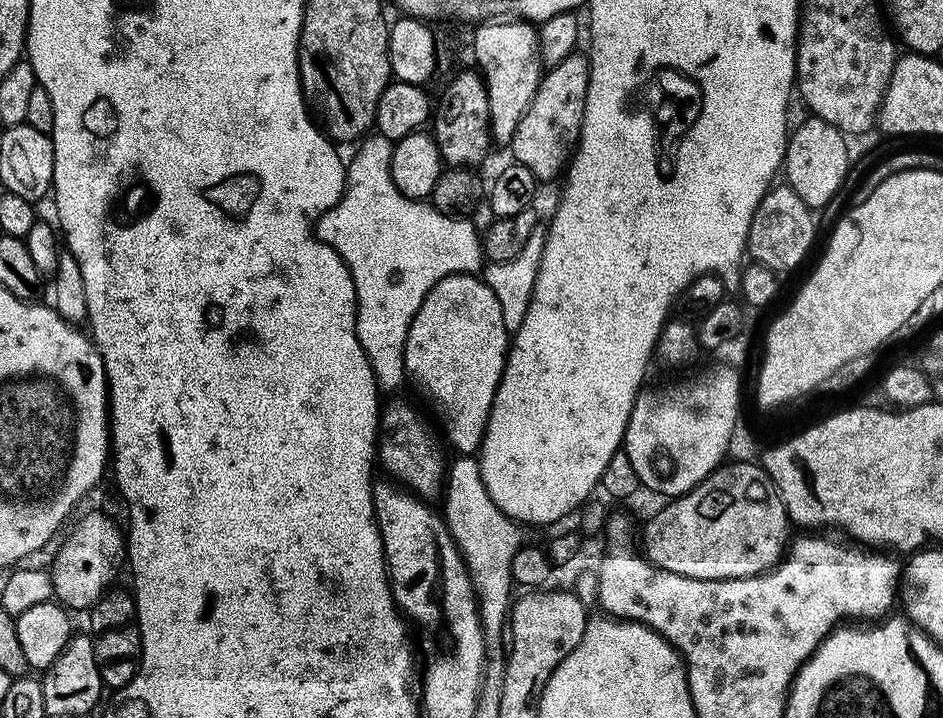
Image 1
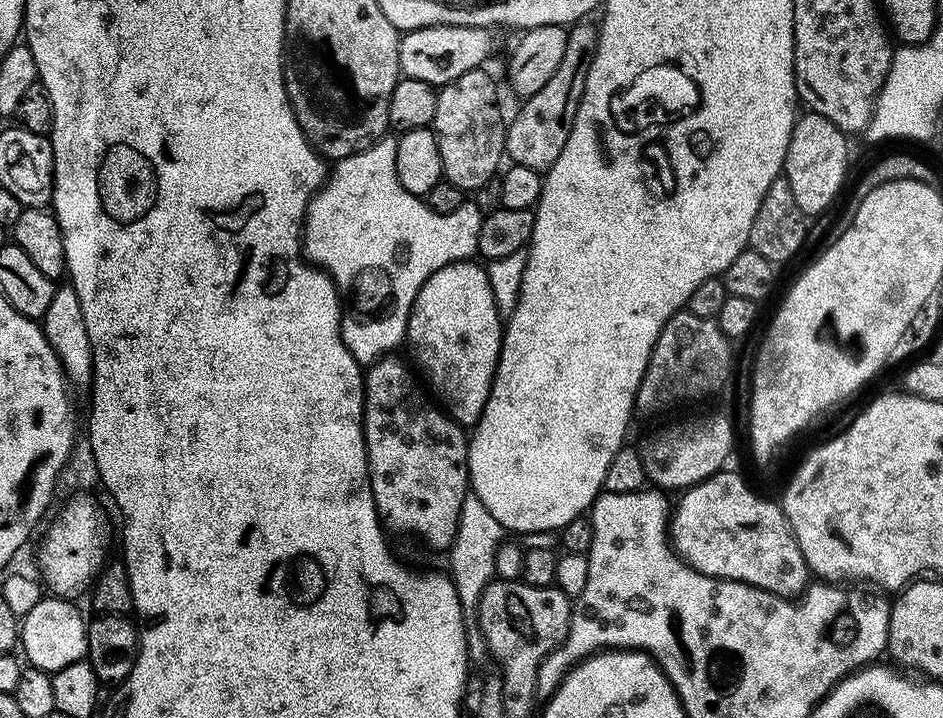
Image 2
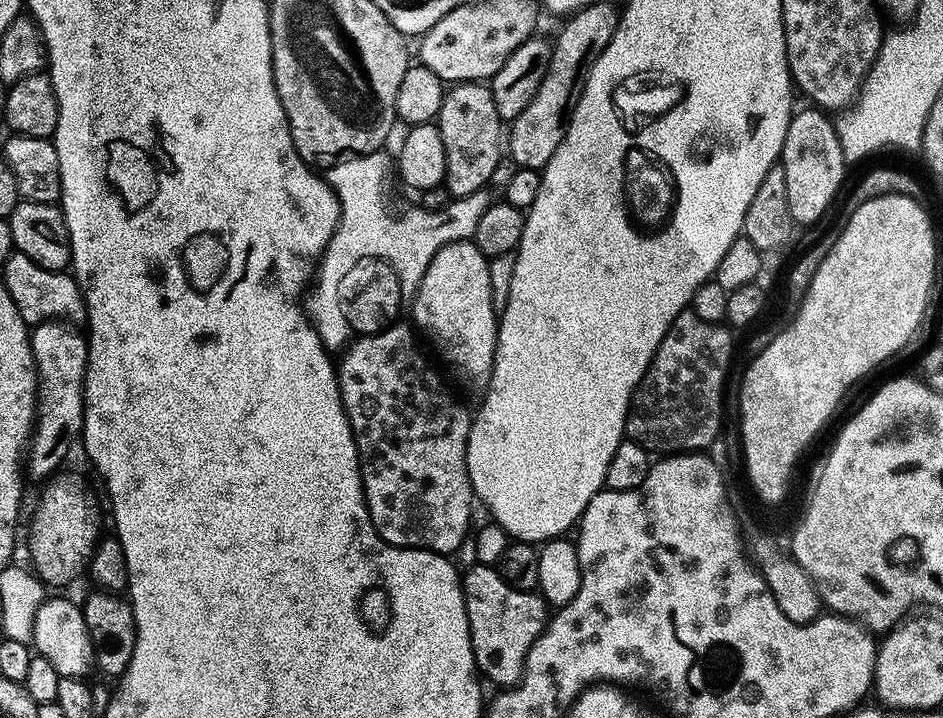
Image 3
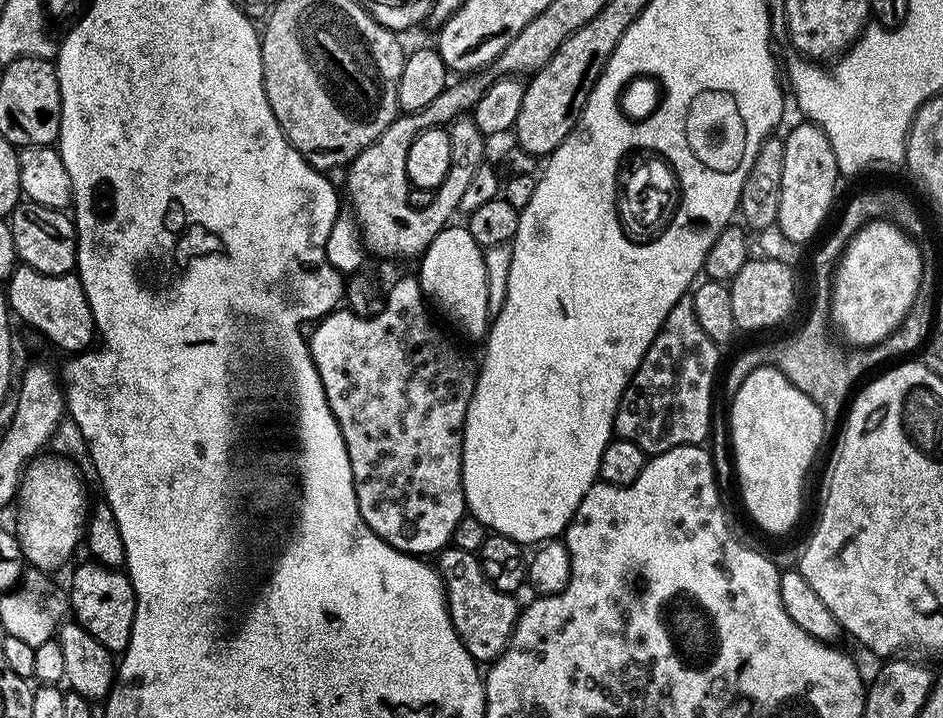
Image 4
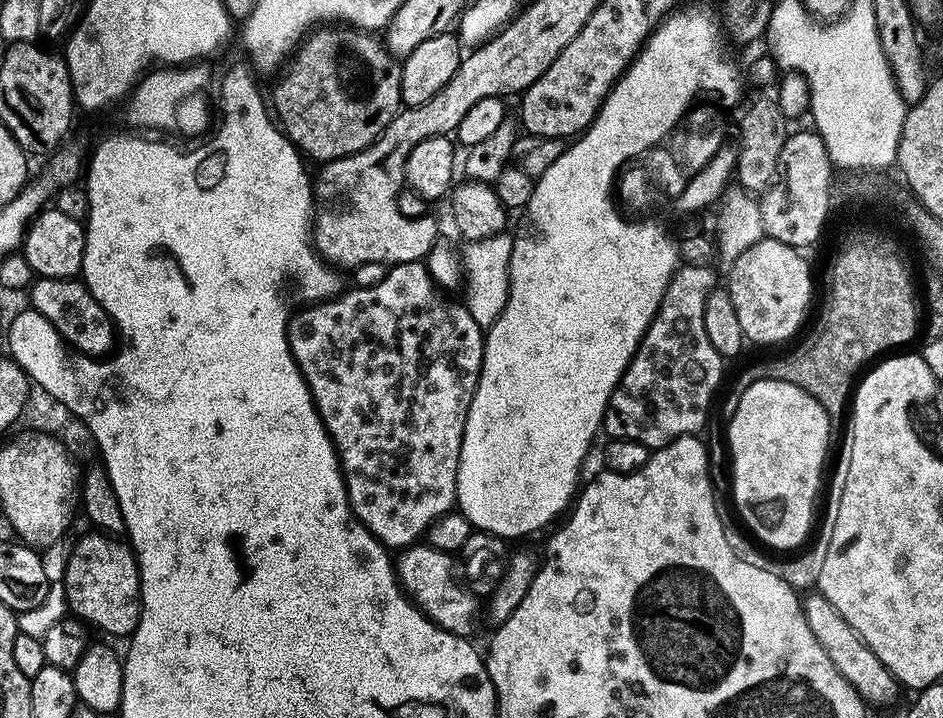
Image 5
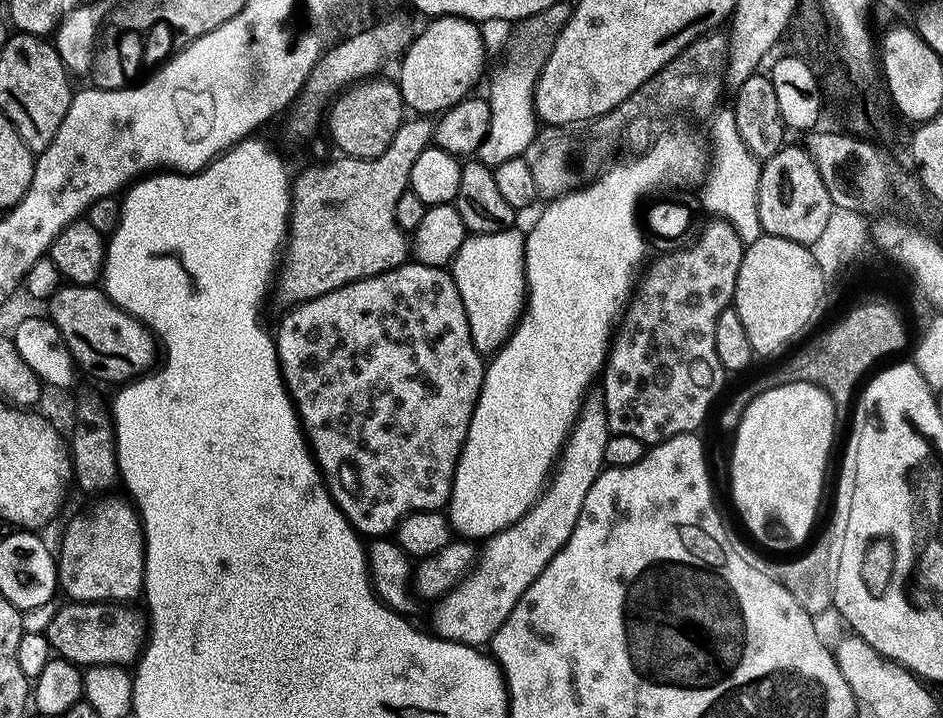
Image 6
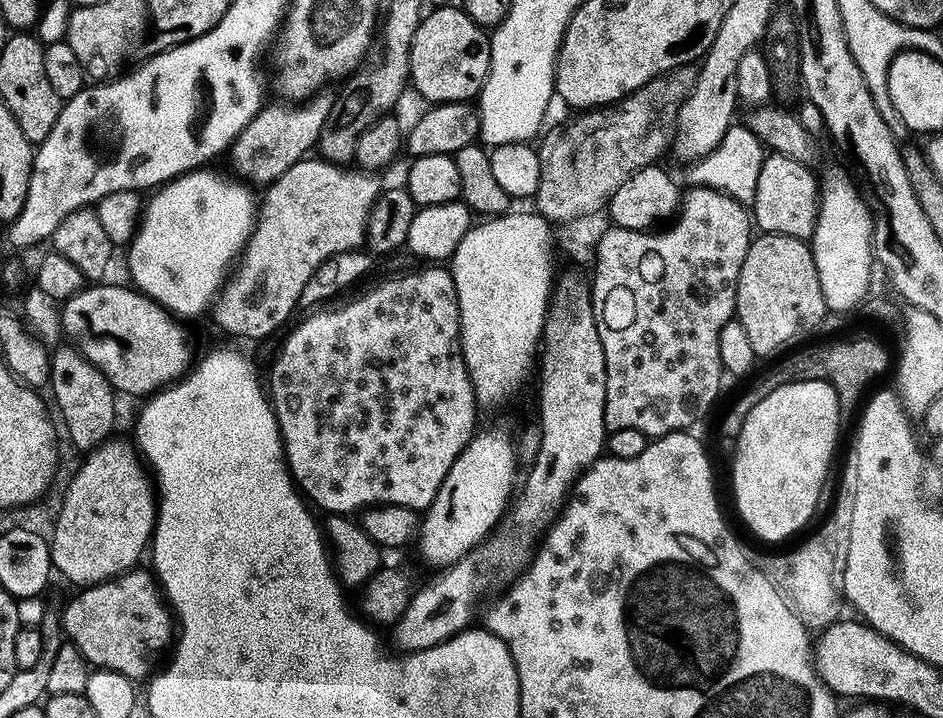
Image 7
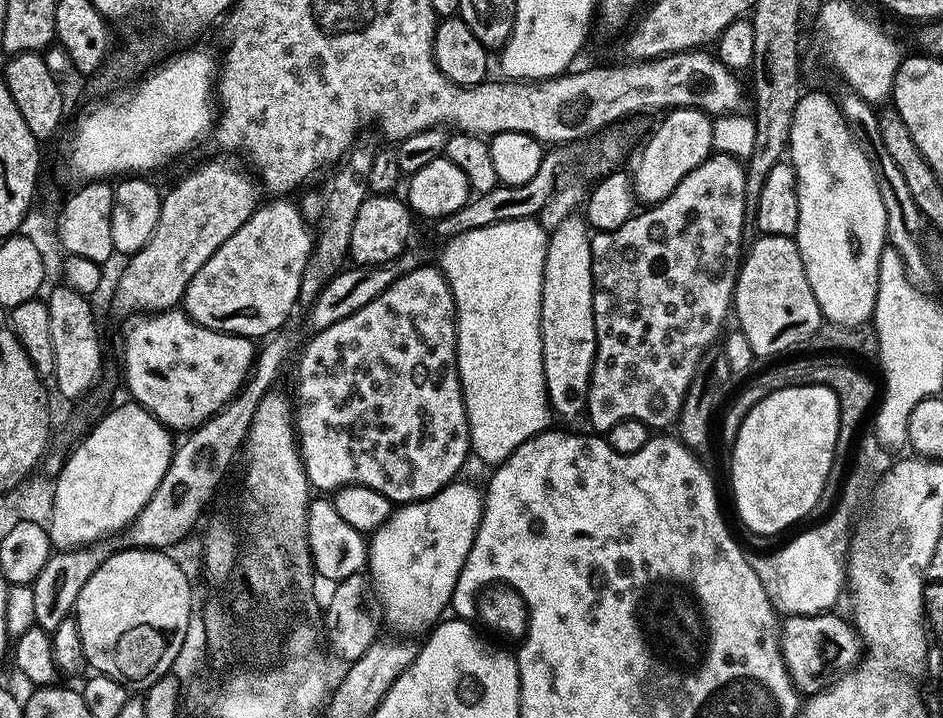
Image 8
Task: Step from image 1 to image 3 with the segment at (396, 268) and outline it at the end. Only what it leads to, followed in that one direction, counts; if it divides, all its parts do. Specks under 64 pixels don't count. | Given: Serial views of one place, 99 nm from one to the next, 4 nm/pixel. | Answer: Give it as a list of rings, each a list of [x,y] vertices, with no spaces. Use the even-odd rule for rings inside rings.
[[[381,150],[365,156],[340,158],[326,172],[327,183],[332,185],[333,192],[340,200],[340,221],[331,229],[329,236],[332,237],[320,260],[320,318],[316,324],[320,339],[328,346],[347,345],[353,335],[342,310],[336,307],[337,290],[334,283],[344,276],[344,272],[348,272],[348,268],[352,268],[352,260],[356,260],[356,256],[372,252],[372,256],[388,256],[388,260],[396,260],[396,268],[400,268],[400,276],[404,276],[404,288],[416,288],[422,282],[426,266],[430,266],[434,254],[438,254],[438,250],[450,242],[472,240],[482,214],[486,214],[494,202],[489,191],[481,190],[456,198],[438,212],[424,212],[422,215],[421,209],[416,206],[392,212],[392,204],[388,201],[388,179],[394,176],[394,160],[386,153]]]

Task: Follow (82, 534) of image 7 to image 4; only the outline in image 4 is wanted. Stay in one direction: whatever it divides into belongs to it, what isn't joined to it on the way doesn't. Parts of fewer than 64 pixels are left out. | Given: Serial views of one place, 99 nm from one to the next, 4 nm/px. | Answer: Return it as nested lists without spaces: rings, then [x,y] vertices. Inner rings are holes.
[[[87,562],[72,576],[72,612],[75,623],[82,625],[106,650],[123,654],[128,648],[136,613],[136,595],[132,583],[123,571],[104,568],[95,562]]]

